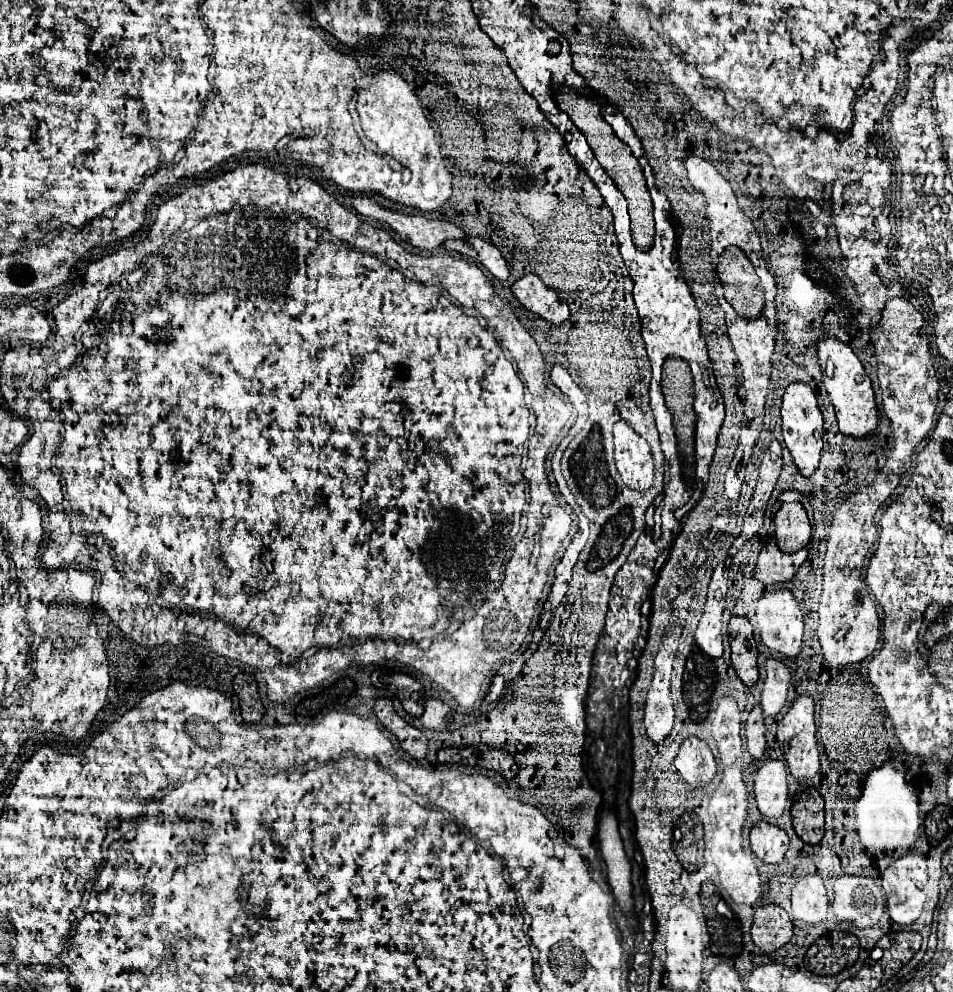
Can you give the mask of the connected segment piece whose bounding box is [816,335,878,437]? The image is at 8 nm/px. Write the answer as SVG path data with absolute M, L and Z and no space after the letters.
M824 335L816 341L816 351L818 351L820 361L834 363L834 375L832 377L824 375L824 385L826 385L828 397L836 409L836 419L838 419L840 431L844 435L852 435L852 437L870 435L878 425L878 409L876 409L876 401L874 401L872 383L860 363L860 359L852 353L850 345L842 343L836 337L828 337L828 335Z

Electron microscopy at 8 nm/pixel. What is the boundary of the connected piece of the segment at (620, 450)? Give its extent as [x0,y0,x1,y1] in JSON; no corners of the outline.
[614,419,654,491]

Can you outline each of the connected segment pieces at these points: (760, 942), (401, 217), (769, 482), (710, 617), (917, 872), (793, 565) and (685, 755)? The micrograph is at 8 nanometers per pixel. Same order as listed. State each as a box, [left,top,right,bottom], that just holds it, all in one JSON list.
[[752,905,794,953],[352,195,464,251],[746,441,782,513],[694,595,724,657],[882,853,932,925],[756,543,808,585],[674,737,716,787]]

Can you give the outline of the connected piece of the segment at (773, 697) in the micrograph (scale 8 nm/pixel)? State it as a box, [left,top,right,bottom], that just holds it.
[760,659,790,717]

